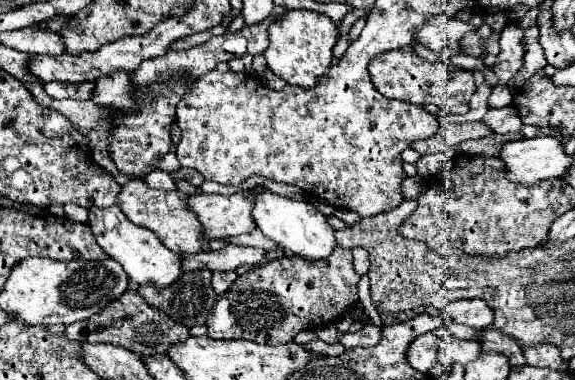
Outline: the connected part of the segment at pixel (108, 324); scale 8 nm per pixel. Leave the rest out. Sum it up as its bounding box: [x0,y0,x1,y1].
[63,288,191,358]

